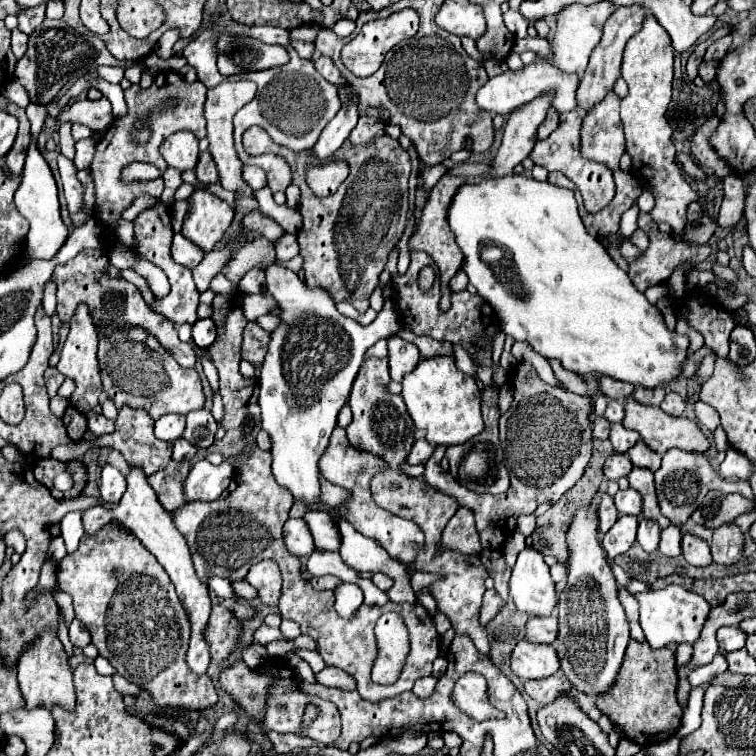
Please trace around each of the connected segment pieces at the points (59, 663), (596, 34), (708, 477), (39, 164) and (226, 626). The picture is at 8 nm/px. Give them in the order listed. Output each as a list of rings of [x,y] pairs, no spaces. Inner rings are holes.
[[[53,631],[41,633],[41,637],[23,651],[23,657],[19,659],[17,665],[17,677],[19,677],[19,689],[25,699],[27,711],[37,707],[45,707],[49,711],[53,711],[55,707],[61,707],[65,711],[75,709],[75,689],[73,689],[69,659],[63,651],[61,641]]]
[[[599,1],[595,5],[581,5],[581,3],[573,3],[569,5],[567,9],[561,9],[557,13],[557,21],[555,21],[555,31],[549,39],[549,45],[551,45],[551,57],[541,57],[539,53],[535,51],[523,51],[521,53],[521,59],[525,65],[531,65],[535,63],[537,59],[543,59],[545,63],[557,67],[559,71],[563,73],[575,73],[577,77],[583,77],[585,69],[587,69],[587,63],[589,63],[589,57],[591,57],[591,51],[599,45],[601,41],[601,35],[603,35],[603,25],[605,21],[615,13],[615,5],[611,1]]]
[[[669,449],[663,453],[663,463],[655,471],[655,487],[657,487],[657,499],[661,513],[673,523],[673,525],[683,525],[699,507],[701,499],[711,491],[723,491],[723,493],[741,493],[749,501],[755,501],[755,495],[749,487],[747,481],[721,481],[721,477],[713,471],[713,467],[707,461],[705,453],[695,453],[695,451],[681,451],[681,449]]]
[[[35,139],[31,141],[31,145],[27,149],[27,159],[25,159],[25,167],[21,173],[21,185],[15,191],[15,207],[29,221],[29,227],[31,227],[27,233],[27,241],[25,241],[25,255],[29,259],[51,259],[59,251],[59,247],[65,243],[69,231],[63,225],[61,215],[59,215],[55,177],[47,165],[47,161],[43,159]]]
[[[221,604],[213,605],[207,631],[203,635],[209,645],[209,653],[213,661],[217,663],[227,661],[235,645],[237,633],[239,633],[239,627],[237,627],[237,619],[234,619],[233,613]]]

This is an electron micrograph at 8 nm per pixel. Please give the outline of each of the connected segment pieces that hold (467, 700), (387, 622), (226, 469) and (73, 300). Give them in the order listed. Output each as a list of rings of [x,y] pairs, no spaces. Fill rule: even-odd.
[[[469,671],[461,675],[451,691],[451,701],[459,711],[475,721],[487,721],[503,715],[499,709],[491,707],[487,697],[487,681],[479,673]]]
[[[385,613],[379,617],[375,625],[375,637],[379,645],[379,657],[373,665],[373,681],[381,685],[393,684],[401,673],[409,643],[407,643],[407,627],[397,613]],[[387,670],[397,672],[389,673]]]
[[[197,461],[185,483],[183,493],[187,501],[215,501],[231,483],[233,469],[227,461],[223,461],[219,467],[211,465],[209,461]]]
[[[85,249],[75,259],[71,259],[69,263],[55,267],[53,277],[57,281],[57,315],[61,317],[61,321],[69,321],[71,315],[75,313],[77,305],[83,301],[83,303],[89,305],[91,317],[93,317],[95,323],[97,321],[113,323],[117,329],[127,329],[125,323],[143,325],[145,329],[149,329],[149,333],[153,333],[161,341],[161,345],[175,357],[175,361],[181,367],[187,367],[187,365],[193,367],[193,345],[179,341],[175,323],[171,323],[161,313],[155,313],[143,301],[141,293],[135,289],[133,283],[123,281],[123,279],[113,279],[113,281],[111,279],[103,279],[103,281],[99,281],[101,285],[95,285],[95,281],[91,281],[91,277],[95,277],[95,273],[99,273],[99,269],[103,269],[103,265],[107,265],[107,257],[105,257],[103,251]]]

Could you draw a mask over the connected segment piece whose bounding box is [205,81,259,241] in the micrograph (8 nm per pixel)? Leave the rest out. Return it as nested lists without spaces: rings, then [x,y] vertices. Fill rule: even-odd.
[[[237,81],[237,83],[221,83],[217,85],[215,89],[211,89],[207,93],[207,101],[205,101],[205,119],[207,119],[207,139],[209,139],[209,151],[213,155],[213,161],[217,163],[217,169],[219,169],[219,183],[227,189],[227,191],[233,191],[235,193],[235,227],[231,229],[233,235],[231,237],[237,237],[241,235],[243,241],[253,241],[253,235],[255,231],[243,227],[243,217],[253,213],[253,211],[259,211],[259,205],[257,205],[257,199],[253,195],[253,189],[245,183],[243,179],[243,163],[239,161],[235,149],[233,149],[233,113],[237,113],[239,107],[243,107],[247,101],[251,101],[251,97],[255,97],[255,89],[257,85],[251,83],[251,81]]]

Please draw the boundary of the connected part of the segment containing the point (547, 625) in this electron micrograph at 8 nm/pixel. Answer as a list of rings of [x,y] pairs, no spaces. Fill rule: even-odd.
[[[529,617],[525,623],[525,639],[531,643],[553,643],[557,637],[557,617]]]

